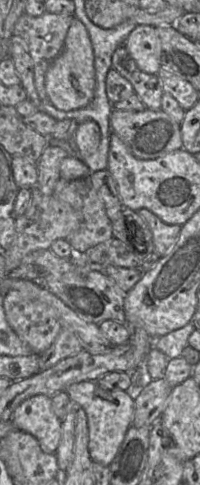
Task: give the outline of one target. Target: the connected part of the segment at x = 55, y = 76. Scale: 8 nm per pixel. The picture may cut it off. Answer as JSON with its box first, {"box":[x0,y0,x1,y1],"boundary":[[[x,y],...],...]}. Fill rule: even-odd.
{"box":[45,18,95,111],"boundary":[[[73,18],[60,54],[52,61],[45,74],[45,91],[50,103],[62,111],[85,108],[94,97],[95,89],[94,52],[84,24]]]}

